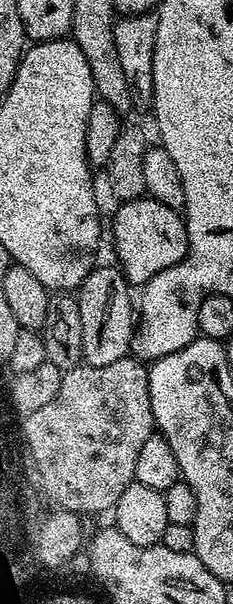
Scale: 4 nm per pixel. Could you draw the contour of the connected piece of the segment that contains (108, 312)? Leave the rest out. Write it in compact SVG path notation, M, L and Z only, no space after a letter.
M116 266L112 268L93 267L87 278L80 284L78 299L82 310L83 363L90 366L110 366L110 362L118 362L118 358L129 355L134 331L134 296L131 296L128 291L130 291L130 285L124 279L123 272Z

